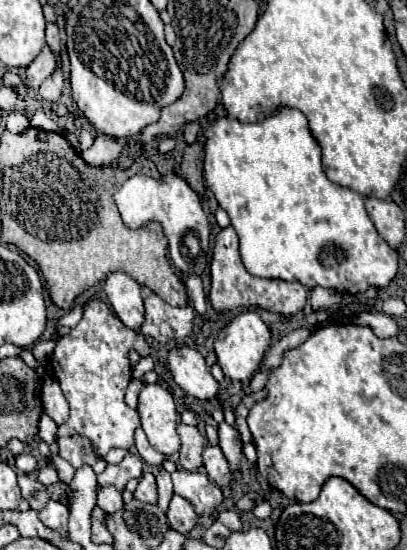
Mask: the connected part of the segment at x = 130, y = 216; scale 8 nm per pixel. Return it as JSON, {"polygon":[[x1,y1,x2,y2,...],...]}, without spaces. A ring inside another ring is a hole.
{"polygon":[[173,171,161,175,161,179,147,177,147,175,135,175,127,179,121,189,115,191,115,203,127,227,137,229,153,221,163,227,163,233,169,239,169,255,173,259,173,265,181,273,189,273,189,271,195,271,199,275,203,273,207,265,207,253,209,253,209,235,211,235,209,221,207,221,207,213,201,207,199,195,189,187,189,183,181,175],[191,239,195,239,201,249,201,255,197,259,191,259,189,249,187,249]]}

